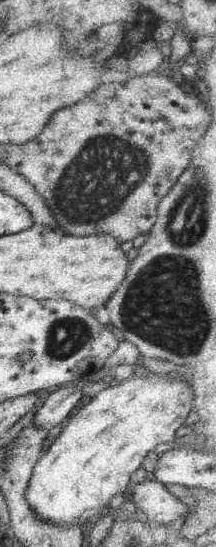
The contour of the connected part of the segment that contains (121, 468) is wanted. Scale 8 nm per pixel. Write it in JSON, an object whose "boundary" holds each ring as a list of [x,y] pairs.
{"boundary":[[[177,371],[164,375],[147,372],[145,377],[138,378],[134,375],[121,382],[113,381],[97,396],[81,403],[49,449],[41,453],[28,481],[24,494],[39,519],[58,523],[62,527],[81,527],[86,521],[95,522],[108,510],[108,505],[116,494],[126,493],[129,478],[142,467],[147,453],[174,444],[177,439],[175,431],[184,425],[194,407],[195,390],[195,387],[189,386],[183,378],[179,379],[176,375]]]}

